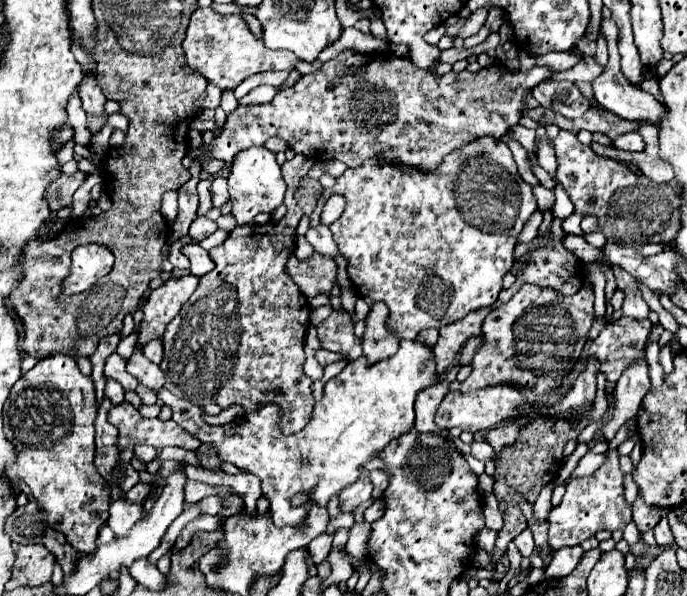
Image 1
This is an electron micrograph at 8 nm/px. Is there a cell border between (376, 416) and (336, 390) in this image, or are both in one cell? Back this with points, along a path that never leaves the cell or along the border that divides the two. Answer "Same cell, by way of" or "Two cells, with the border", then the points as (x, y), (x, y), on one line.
Same cell, by way of (356, 406)

